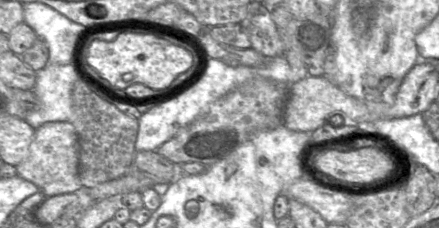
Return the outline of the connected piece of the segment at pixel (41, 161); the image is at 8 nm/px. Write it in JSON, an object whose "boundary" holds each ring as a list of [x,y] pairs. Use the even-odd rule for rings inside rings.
{"boundary":[[[47,122],[35,129],[28,157],[16,166],[17,175],[35,184],[46,197],[82,190],[79,178],[79,141],[70,122]]]}

